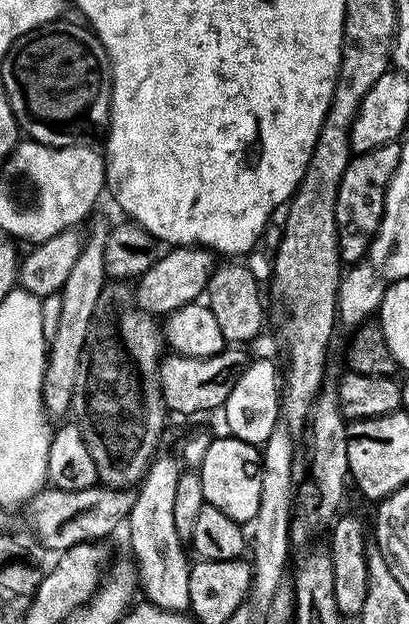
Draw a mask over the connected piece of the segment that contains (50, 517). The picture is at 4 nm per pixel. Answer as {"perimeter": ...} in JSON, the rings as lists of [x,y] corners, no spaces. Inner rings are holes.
{"perimeter":[[[54,486],[42,488],[36,496],[30,497],[27,512],[39,540],[55,554],[64,552],[78,544],[99,542],[115,527],[122,525],[133,510],[136,493],[125,488],[96,486],[85,490],[61,490]]]}

